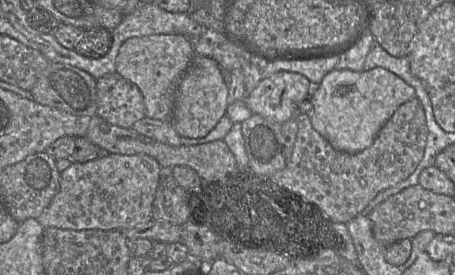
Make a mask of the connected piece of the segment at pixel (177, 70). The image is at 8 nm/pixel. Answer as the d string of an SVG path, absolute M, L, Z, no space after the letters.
M152 34L131 37L123 42L115 59L116 72L140 89L146 117L172 122L174 99L178 84L195 51L182 34Z

